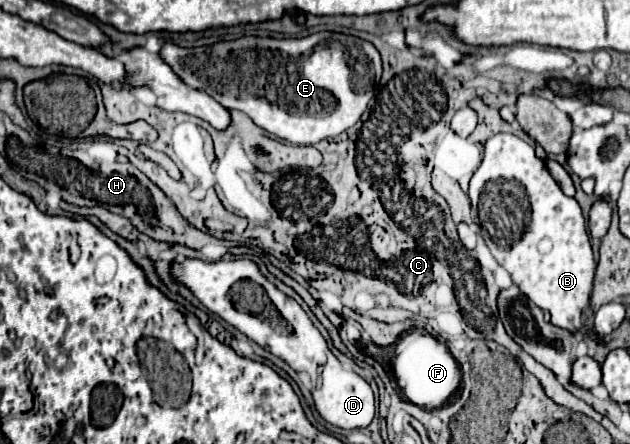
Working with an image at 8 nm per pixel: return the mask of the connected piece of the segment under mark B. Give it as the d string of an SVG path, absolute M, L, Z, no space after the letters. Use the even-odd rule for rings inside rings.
M496 134L484 144L484 160L470 180L468 194L472 200L472 218L480 226L480 232L498 264L510 272L514 284L536 306L550 312L552 324L576 334L582 326L580 314L584 306L588 306L596 268L586 220L578 202L558 188L556 180L546 172L546 164L536 158L534 148L514 134Z

